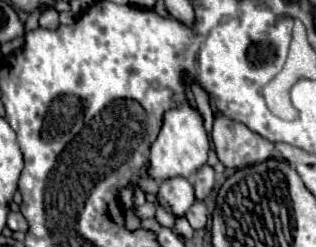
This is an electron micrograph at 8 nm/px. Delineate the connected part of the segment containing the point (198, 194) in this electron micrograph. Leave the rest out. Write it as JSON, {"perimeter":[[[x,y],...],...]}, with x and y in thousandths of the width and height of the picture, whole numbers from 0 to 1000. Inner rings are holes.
{"perimeter":[[[649,664],[649,672],[636,672],[598,729],[604,729],[611,753],[617,753],[617,810],[623,810],[623,818],[642,818],[642,810],[661,794],[661,777],[674,769],[680,696],[674,696],[668,672]]]}

